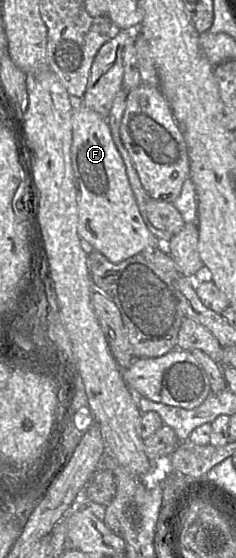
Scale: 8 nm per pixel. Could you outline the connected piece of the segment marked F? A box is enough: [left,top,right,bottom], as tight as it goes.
[70,98,159,263]

